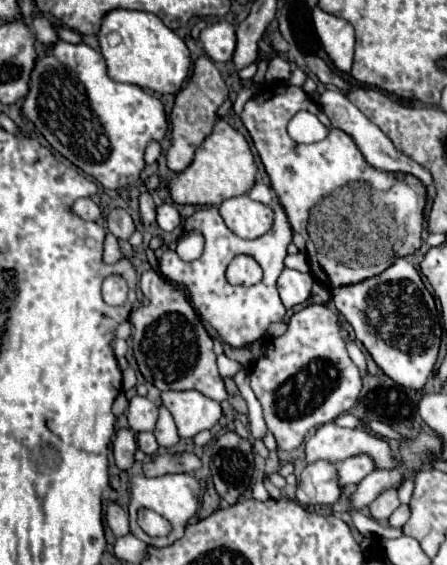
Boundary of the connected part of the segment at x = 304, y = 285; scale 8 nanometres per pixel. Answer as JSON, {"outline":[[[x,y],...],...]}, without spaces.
{"outline":[[[285,268],[277,280],[281,300],[287,308],[303,304],[311,296],[313,284],[315,284],[315,278],[311,274],[303,274],[291,268]]]}

